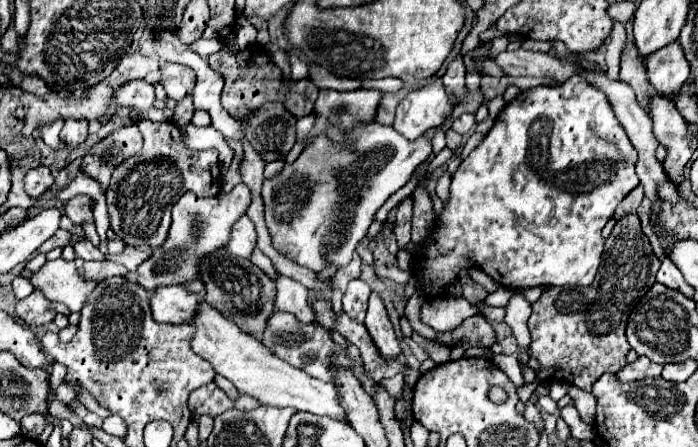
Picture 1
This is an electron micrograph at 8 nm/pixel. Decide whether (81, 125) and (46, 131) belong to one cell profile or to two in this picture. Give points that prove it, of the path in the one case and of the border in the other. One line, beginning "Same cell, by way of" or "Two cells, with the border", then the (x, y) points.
Two cells, with the border (63, 145), (62, 142), (60, 142), (60, 133), (63, 129), (64, 121)

